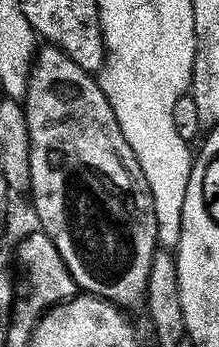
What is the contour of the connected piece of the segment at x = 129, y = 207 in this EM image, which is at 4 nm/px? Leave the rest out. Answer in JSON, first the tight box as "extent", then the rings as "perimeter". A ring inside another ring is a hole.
{"extent":[22,44,158,308],"perimeter":[[[44,44],[37,49],[28,67],[28,85],[24,87],[22,105],[29,134],[29,191],[39,229],[58,250],[77,289],[129,308],[145,293],[152,259],[158,254],[156,217],[152,199],[128,159],[128,142],[100,91],[99,81],[89,71],[78,68],[78,64],[56,46]]]}

